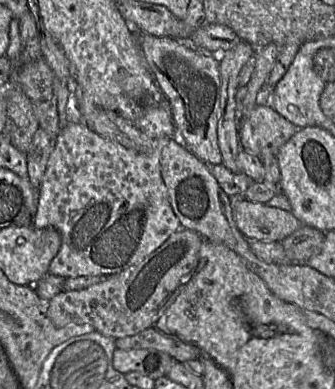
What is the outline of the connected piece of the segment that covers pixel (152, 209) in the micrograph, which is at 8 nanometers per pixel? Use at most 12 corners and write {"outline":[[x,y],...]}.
{"outline":[[83,121],[56,138],[48,274],[118,274],[180,228],[159,160]]}

